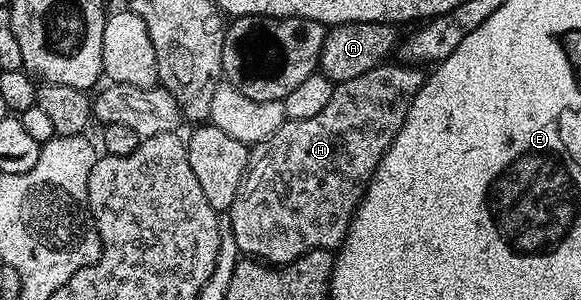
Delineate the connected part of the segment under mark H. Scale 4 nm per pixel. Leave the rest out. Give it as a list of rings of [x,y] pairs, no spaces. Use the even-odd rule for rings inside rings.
[[[403,62],[395,63],[379,64],[374,70],[366,70],[366,74],[358,74],[358,78],[350,78],[350,82],[335,85],[330,102],[326,102],[326,107],[319,114],[314,114],[311,118],[285,119],[284,124],[278,126],[278,130],[274,130],[274,134],[270,134],[270,138],[266,138],[262,143],[251,149],[248,157],[248,169],[244,171],[244,181],[240,184],[232,207],[226,213],[226,220],[228,219],[232,223],[230,235],[245,257],[255,258],[269,266],[283,266],[294,262],[299,256],[315,248],[336,250],[343,244],[344,235],[348,233],[352,216],[356,212],[357,206],[360,205],[360,200],[364,197],[364,191],[368,188],[368,183],[378,166],[378,162],[382,162],[390,142],[394,142],[398,130],[402,130],[402,122],[406,118],[410,102],[414,98],[414,94],[418,94],[418,90],[424,85],[426,79],[426,72],[423,67]]]

